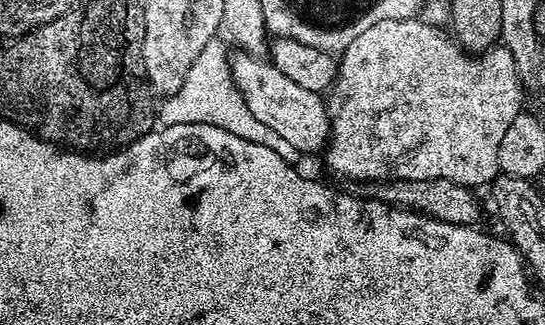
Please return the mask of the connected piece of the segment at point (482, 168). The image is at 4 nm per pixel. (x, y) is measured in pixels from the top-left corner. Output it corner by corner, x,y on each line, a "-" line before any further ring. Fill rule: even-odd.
417,16
402,19
389,19
381,20
380,23
375,23
372,27
368,28
368,31
361,32
356,36
356,39
343,49
340,56
336,61
336,72
334,74
334,80
328,90
328,108
330,111
330,139
324,150
324,156
326,156
326,165
334,173
339,173
342,177
355,177
356,180
362,181
367,177
370,183
386,182
391,178
396,180
420,180
420,179
450,179
452,182
469,187
477,187
476,185
482,185
482,187
489,186
490,182
498,176
500,172
500,158
498,155
498,148
500,143
504,143
504,131
508,131
508,127
512,127
512,123
518,120
522,109
522,84
524,84
524,78
517,71
516,60
512,57
512,52
508,51
501,43
494,45
493,48
484,50
480,54
473,54
464,50
454,37
445,29
437,29
434,25
429,25
426,21
420,21

